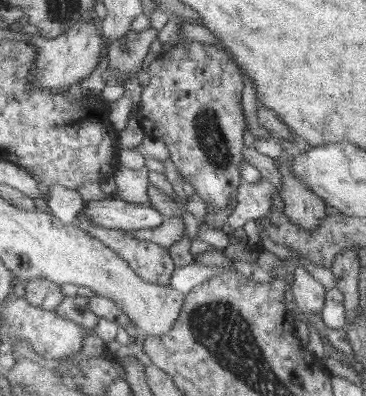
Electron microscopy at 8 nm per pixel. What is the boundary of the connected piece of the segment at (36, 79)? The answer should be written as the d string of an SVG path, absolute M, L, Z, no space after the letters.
M88 17L70 30L54 39L42 41L36 57L36 63L31 69L30 81L36 88L52 90L52 92L62 92L74 83L80 83L87 78L100 63L102 57L102 35L103 26L98 27L94 18Z

